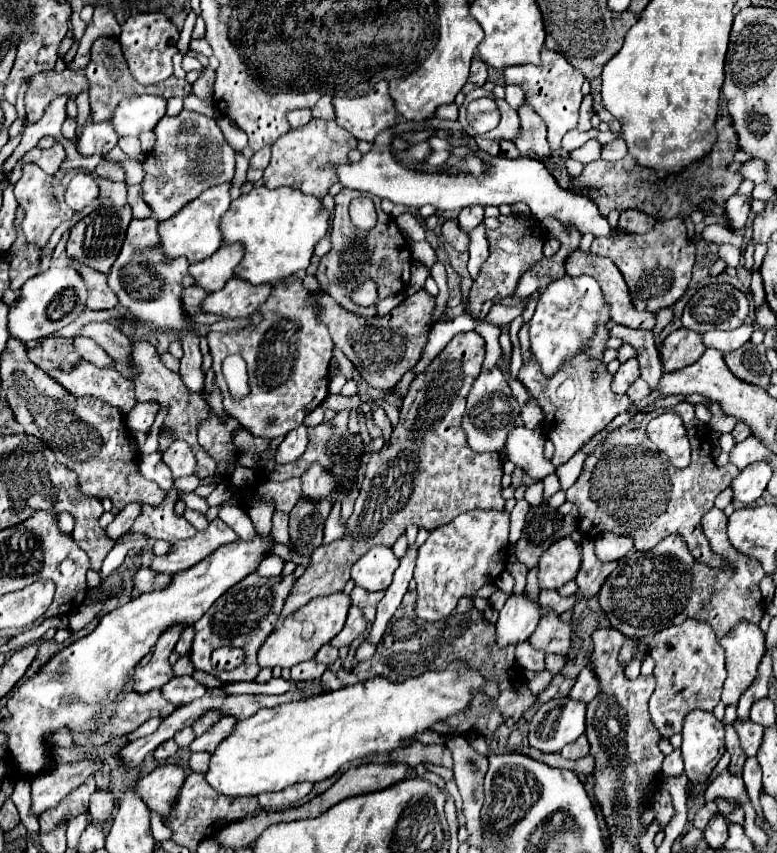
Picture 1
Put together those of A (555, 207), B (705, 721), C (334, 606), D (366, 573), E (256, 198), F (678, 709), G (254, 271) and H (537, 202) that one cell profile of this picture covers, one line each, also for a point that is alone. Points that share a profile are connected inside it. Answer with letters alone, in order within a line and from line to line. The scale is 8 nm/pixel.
A H
B
C
D
E G
F

